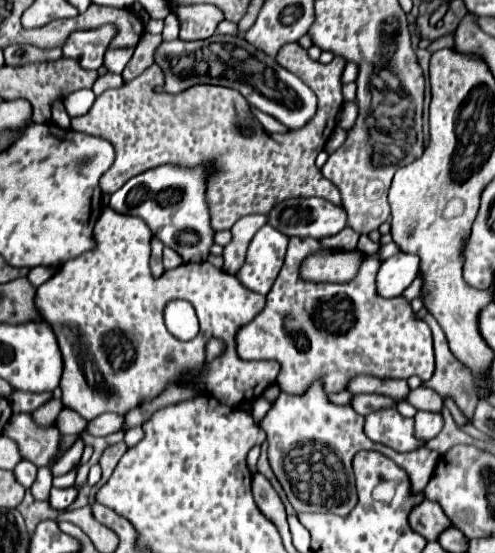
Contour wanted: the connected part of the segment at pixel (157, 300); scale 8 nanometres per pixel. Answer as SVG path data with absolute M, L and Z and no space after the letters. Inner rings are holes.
M105 208L103 214L109 214L109 218L99 218L95 224L97 250L65 262L51 280L37 288L35 296L35 304L43 320L53 326L63 354L63 406L73 408L85 420L93 420L95 416L105 412L127 416L135 406L157 398L163 392L163 388L181 382L183 376L187 376L187 372L195 372L195 376L205 384L205 390L227 406L239 406L243 400L255 400L253 396L261 396L261 392L275 382L279 374L279 362L243 362L243 358L239 358L239 354L235 352L235 334L241 326L251 322L251 318L255 318L263 310L265 298L243 288L243 284L235 276L215 268L209 262L181 264L175 270L165 270L159 278L153 278L150 270L150 245L153 234L151 230L147 230L147 224L141 218L119 214L111 208ZM175 298L189 300L199 318L201 330L189 342L177 340L173 334L169 334L163 322L163 308L169 300ZM209 338L225 340L227 350L221 358L215 358L207 364L205 344Z

